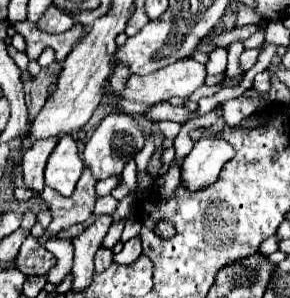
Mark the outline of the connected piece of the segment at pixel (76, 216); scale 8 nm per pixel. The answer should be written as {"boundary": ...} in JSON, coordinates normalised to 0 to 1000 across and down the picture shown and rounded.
{"boundary":[[[297,560],[248,661],[221,661],[221,654],[193,648],[179,628],[152,628],[145,648],[131,648],[131,661],[145,661],[159,674],[172,715],[186,728],[159,775],[207,782],[214,768],[234,768],[262,748],[290,748],[324,708],[331,614],[338,614],[338,601],[324,601],[310,567]]]}

